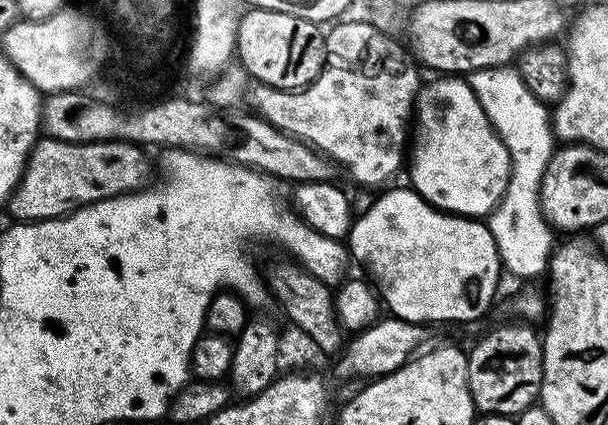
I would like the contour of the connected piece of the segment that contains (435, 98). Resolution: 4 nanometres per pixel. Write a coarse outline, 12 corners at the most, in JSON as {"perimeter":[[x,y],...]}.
{"perimeter":[[460,75],[416,94],[411,188],[487,218],[512,161]]}

